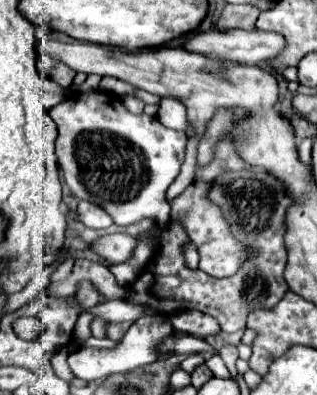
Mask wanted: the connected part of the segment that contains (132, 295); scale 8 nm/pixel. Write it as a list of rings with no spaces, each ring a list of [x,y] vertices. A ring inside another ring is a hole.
[[[253,167],[247,171],[225,171],[221,173],[213,185],[209,199],[221,207],[225,213],[233,233],[243,241],[257,247],[257,255],[227,279],[211,277],[199,269],[191,271],[183,265],[183,247],[187,233],[177,223],[169,223],[161,233],[161,249],[149,261],[147,269],[137,277],[133,287],[119,287],[111,271],[89,259],[75,259],[73,271],[67,279],[55,281],[43,289],[45,297],[69,297],[75,291],[77,281],[89,279],[93,281],[101,293],[109,299],[123,299],[137,305],[147,305],[157,313],[177,313],[183,309],[197,309],[211,317],[215,317],[221,325],[221,331],[233,333],[245,329],[245,321],[251,309],[255,307],[273,307],[287,293],[287,283],[283,279],[283,269],[287,265],[287,251],[283,245],[285,235],[285,211],[293,205],[293,197],[287,195],[287,187],[281,179],[275,179],[261,167]],[[279,279],[279,283],[277,283]]]

